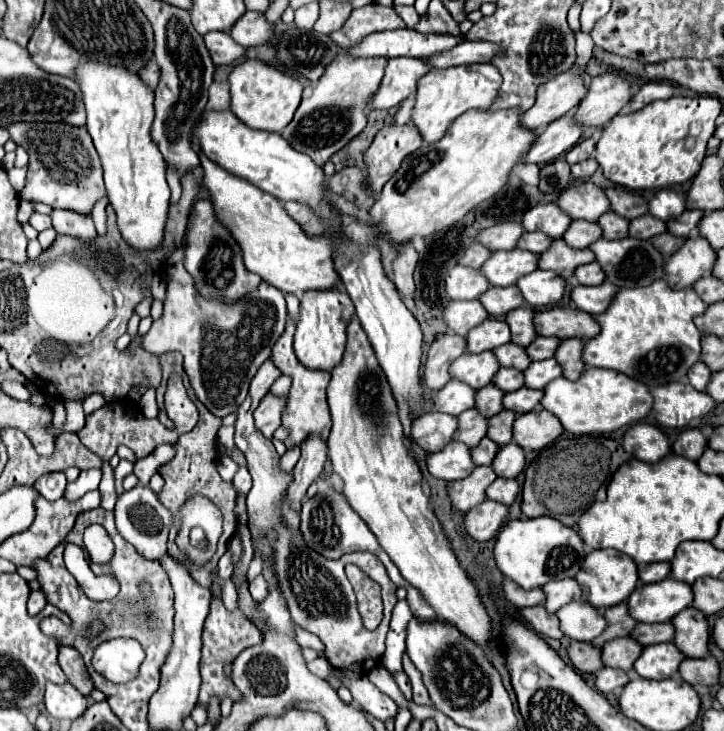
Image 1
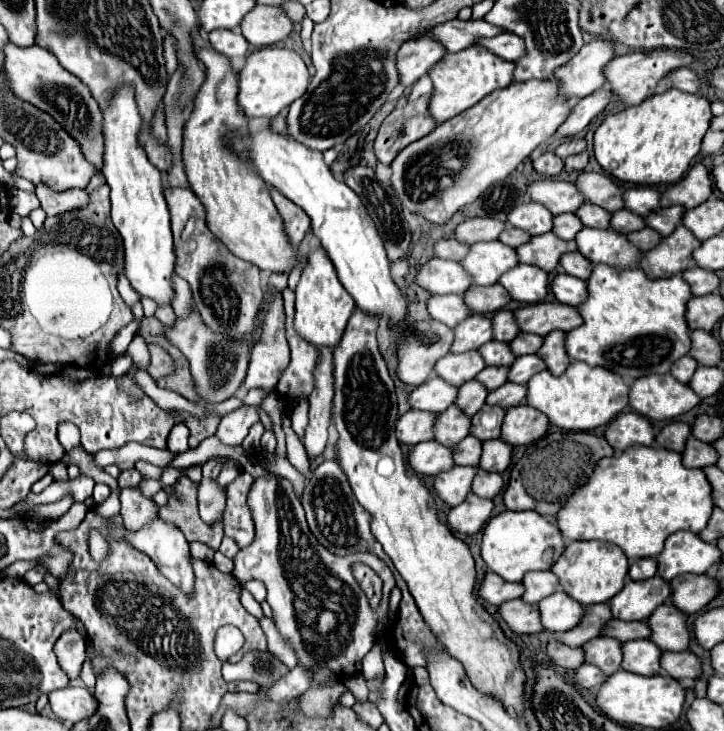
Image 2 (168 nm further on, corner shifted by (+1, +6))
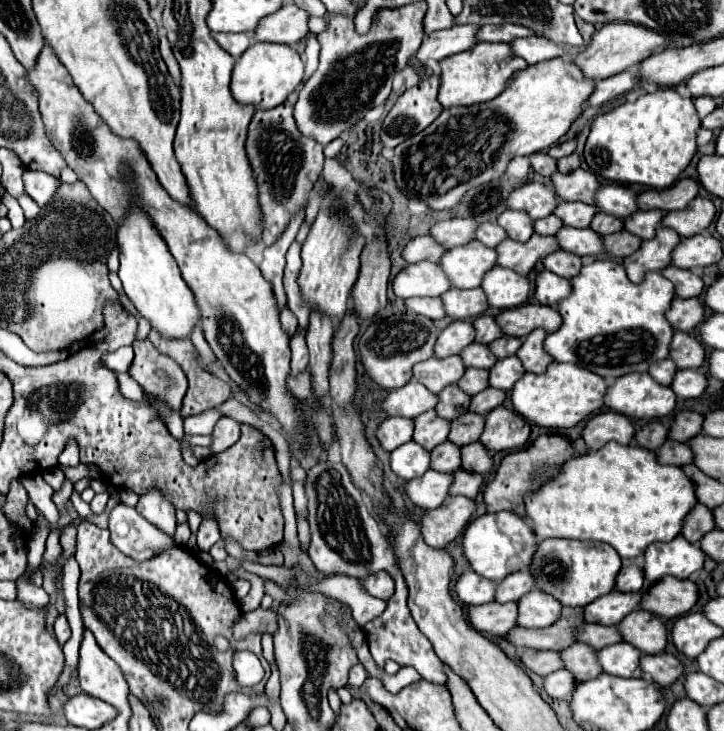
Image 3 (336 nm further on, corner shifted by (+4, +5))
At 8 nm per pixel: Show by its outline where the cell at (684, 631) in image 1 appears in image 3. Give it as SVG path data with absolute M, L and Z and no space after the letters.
M634 610L634 614L628 614L618 628L622 630L624 642L630 642L644 654L660 654L666 650L668 644L668 630L662 618L646 612L646 610Z

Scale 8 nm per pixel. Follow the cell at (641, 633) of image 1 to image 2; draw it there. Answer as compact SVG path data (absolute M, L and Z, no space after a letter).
M619 619L609 621L609 625L605 625L605 629L601 631L601 635L613 637L621 643L631 641L631 639L647 639L649 633L651 631L645 621L619 621Z

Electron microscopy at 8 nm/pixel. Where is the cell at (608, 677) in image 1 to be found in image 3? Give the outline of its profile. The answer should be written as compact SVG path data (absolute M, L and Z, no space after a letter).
M558 670L550 676L546 676L544 688L548 692L548 696L558 698L558 700L568 700L576 688L576 680L574 674L570 670Z

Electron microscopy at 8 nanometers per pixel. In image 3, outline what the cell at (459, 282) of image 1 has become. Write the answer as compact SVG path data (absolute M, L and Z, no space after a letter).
M436 262L408 264L392 282L394 294L400 298L414 296L442 296L452 288L450 278L444 274L442 266Z

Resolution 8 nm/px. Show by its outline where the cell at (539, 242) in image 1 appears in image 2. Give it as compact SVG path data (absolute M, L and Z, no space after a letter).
M517 227L505 229L505 233L501 233L501 237L499 237L499 241L505 243L505 245L509 245L509 247L519 247L519 245L523 245L523 243L529 241L529 239L531 239L531 235L529 235L529 233L523 233L523 231L517 229Z

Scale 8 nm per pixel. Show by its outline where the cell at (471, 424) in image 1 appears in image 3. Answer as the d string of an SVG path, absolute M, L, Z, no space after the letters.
M430 410L426 414L420 414L414 418L416 430L414 430L414 440L426 446L426 450L434 450L438 444L448 440L450 434L450 422L440 418L436 410Z

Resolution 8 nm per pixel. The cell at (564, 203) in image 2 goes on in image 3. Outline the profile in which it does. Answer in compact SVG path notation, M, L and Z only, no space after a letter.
M528 182L520 188L516 188L508 196L508 208L512 210L526 210L534 220L546 218L554 212L560 198L554 192L552 186L540 184L540 182Z

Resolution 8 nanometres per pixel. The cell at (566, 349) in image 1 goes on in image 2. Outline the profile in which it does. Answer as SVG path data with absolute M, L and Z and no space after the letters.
M551 331L549 335L543 337L543 345L537 351L537 355L541 355L541 359L547 365L547 371L551 371L553 375L561 375L567 369L567 365L571 363L563 341L565 341L563 331Z

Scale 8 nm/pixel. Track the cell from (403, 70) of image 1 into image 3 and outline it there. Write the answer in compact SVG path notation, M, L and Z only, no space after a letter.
M462 24L462 26L452 26L448 30L436 30L428 34L416 54L418 64L424 66L428 60L442 60L446 56L470 50L476 44L474 30L478 30L478 26Z

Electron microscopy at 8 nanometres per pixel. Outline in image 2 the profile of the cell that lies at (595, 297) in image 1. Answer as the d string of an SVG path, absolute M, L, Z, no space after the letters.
M567 273L555 275L555 279L551 281L551 291L559 303L571 307L581 305L581 301L587 299L587 283Z

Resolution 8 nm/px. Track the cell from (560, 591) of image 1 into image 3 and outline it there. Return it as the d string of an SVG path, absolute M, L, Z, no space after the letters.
M524 570L524 572L514 572L514 574L508 574L500 584L498 584L498 590L496 590L496 600L498 602L518 602L524 594L528 594L530 590L536 590L538 584L536 584L536 578Z

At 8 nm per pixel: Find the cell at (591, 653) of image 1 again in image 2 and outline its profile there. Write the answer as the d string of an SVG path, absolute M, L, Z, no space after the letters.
M549 639L547 643L547 657L553 665L563 669L577 669L583 663L583 651L581 647L567 647L555 639Z

